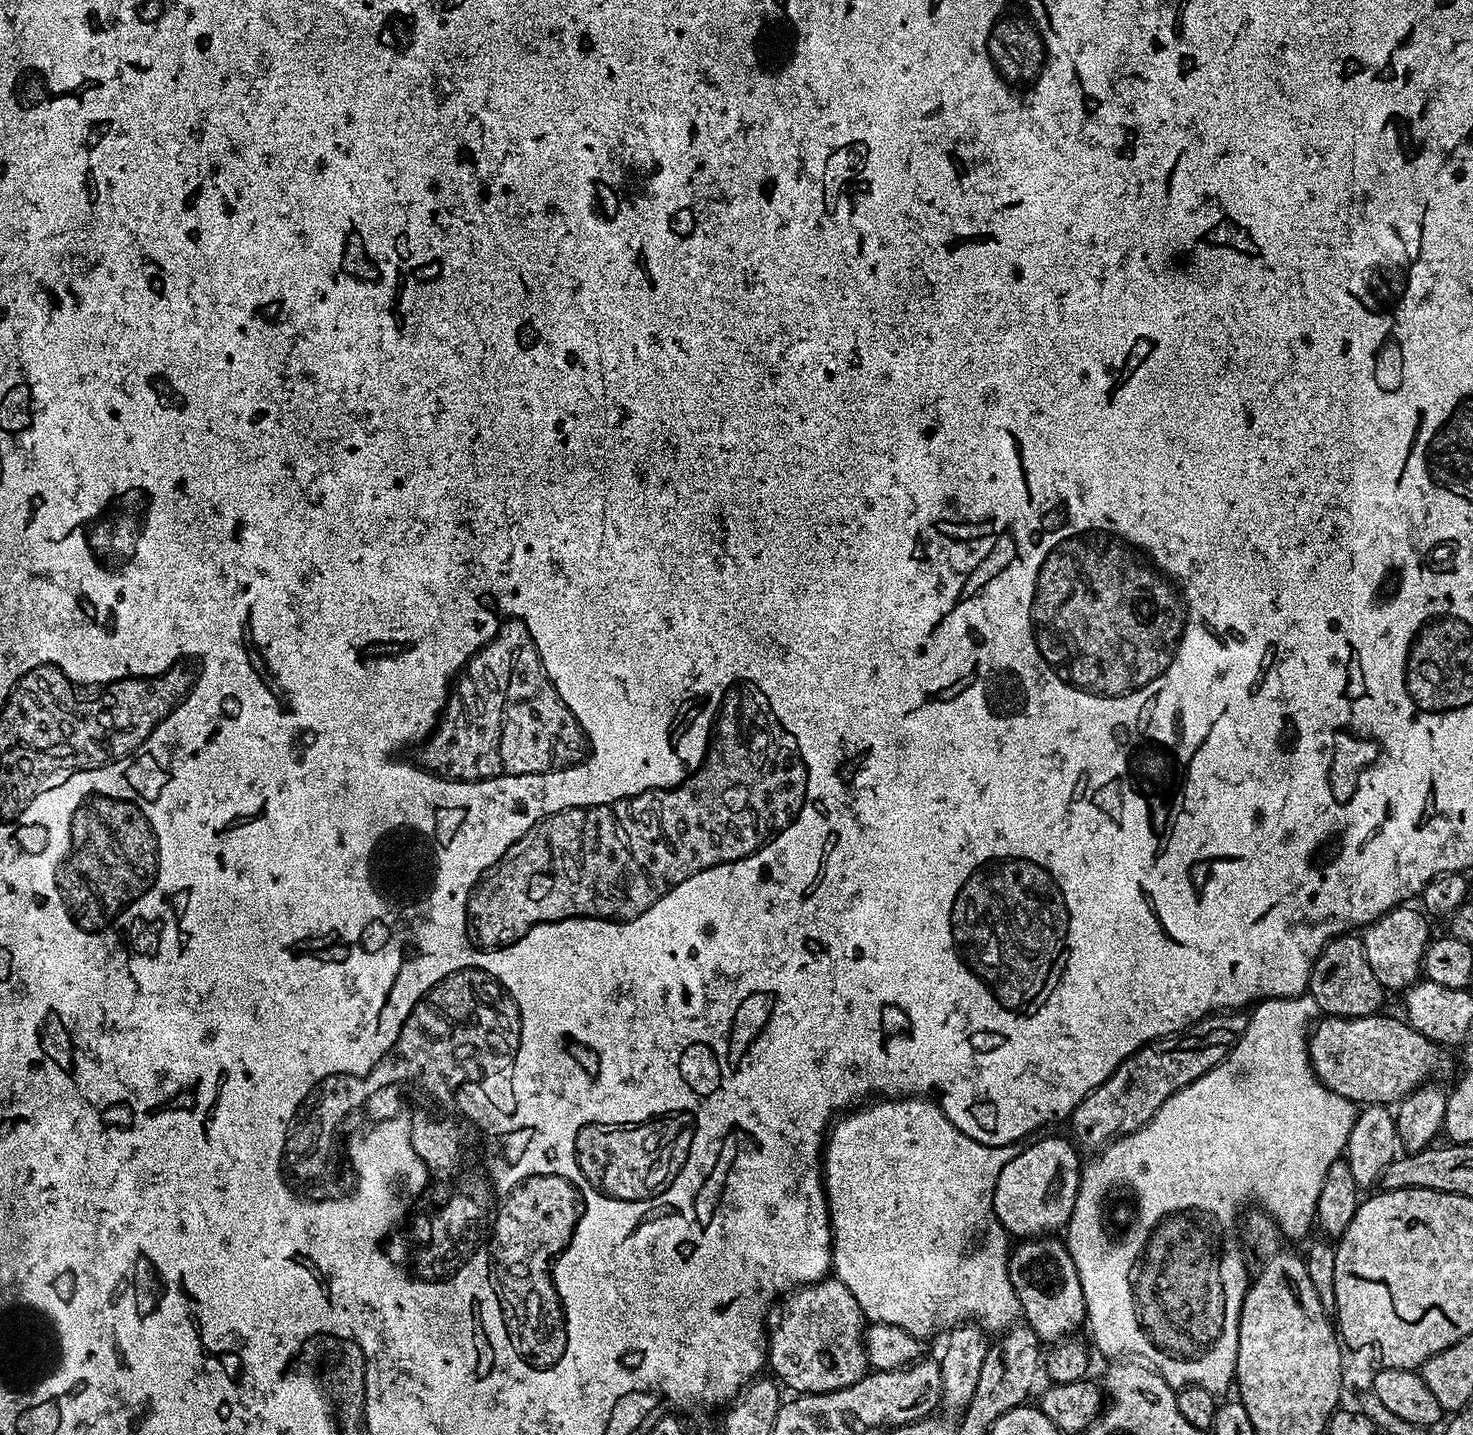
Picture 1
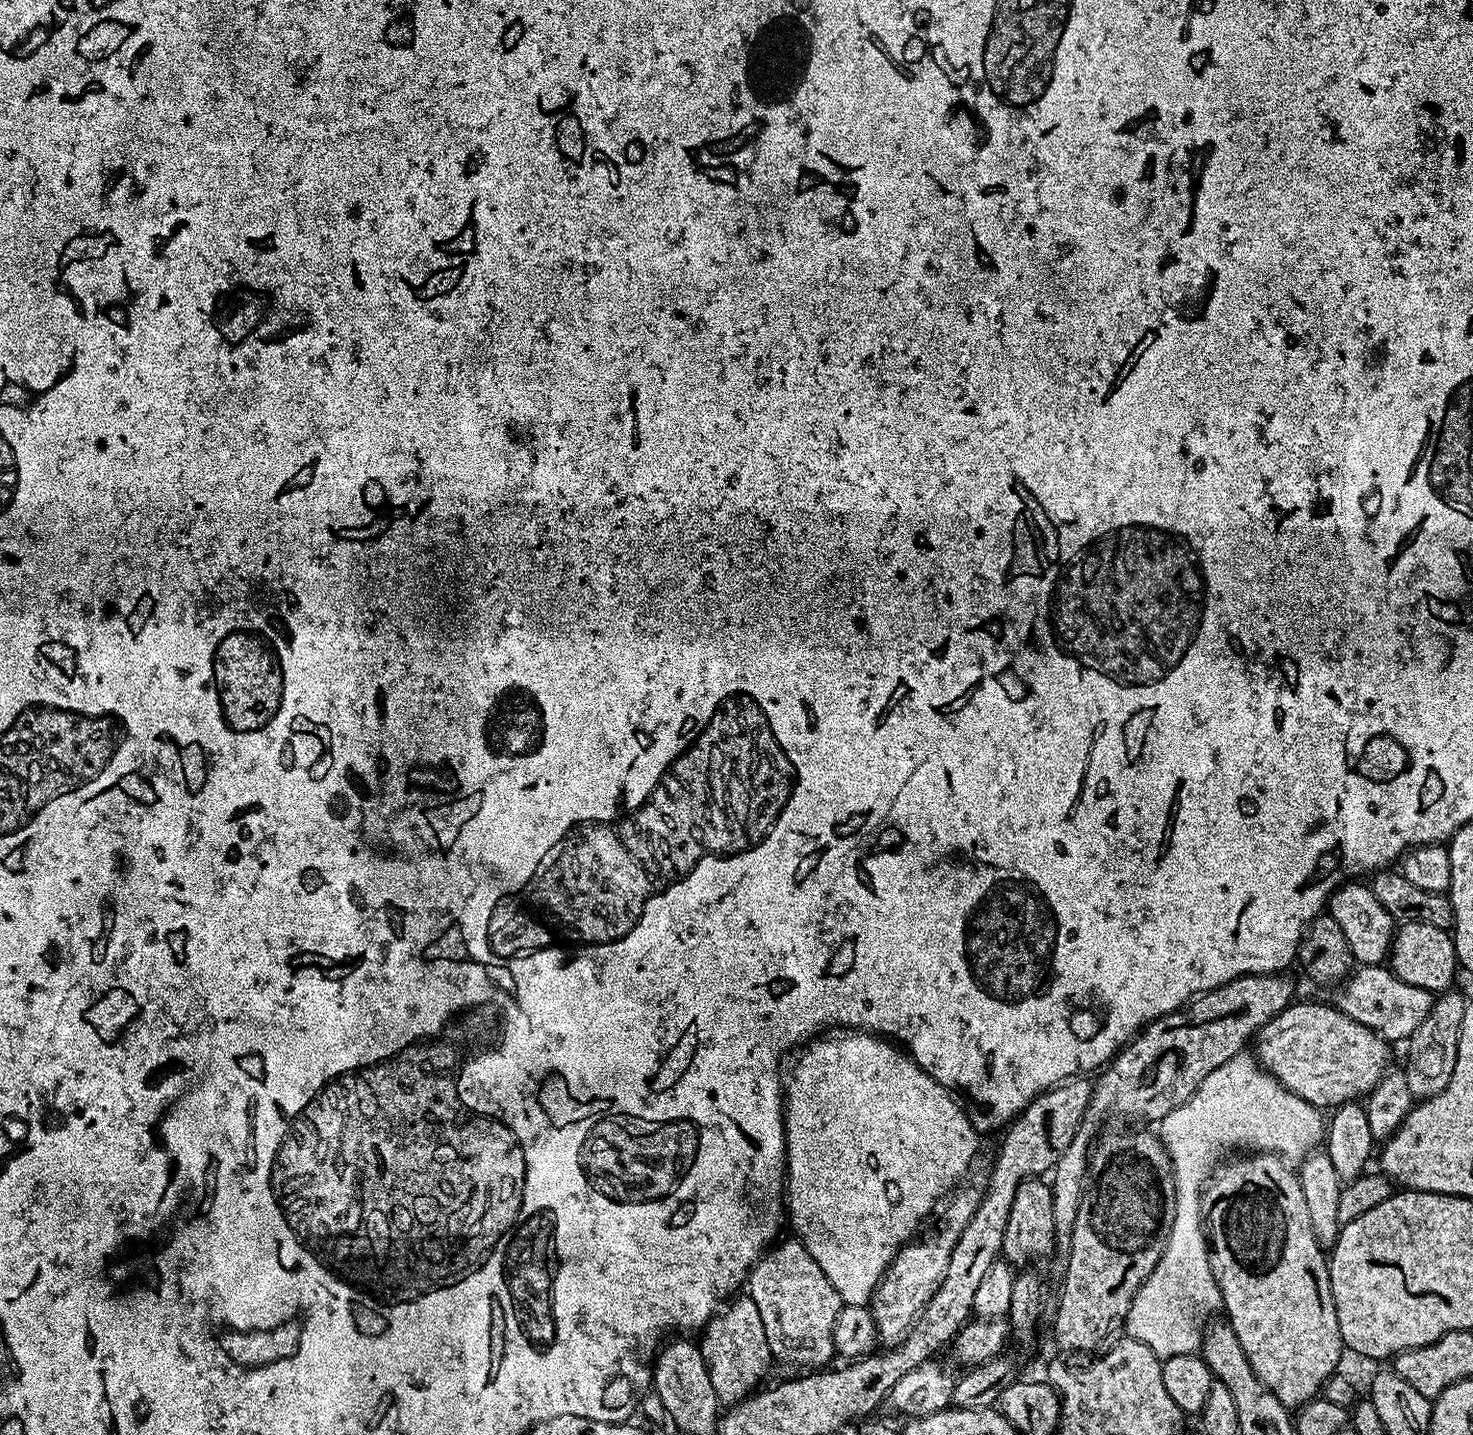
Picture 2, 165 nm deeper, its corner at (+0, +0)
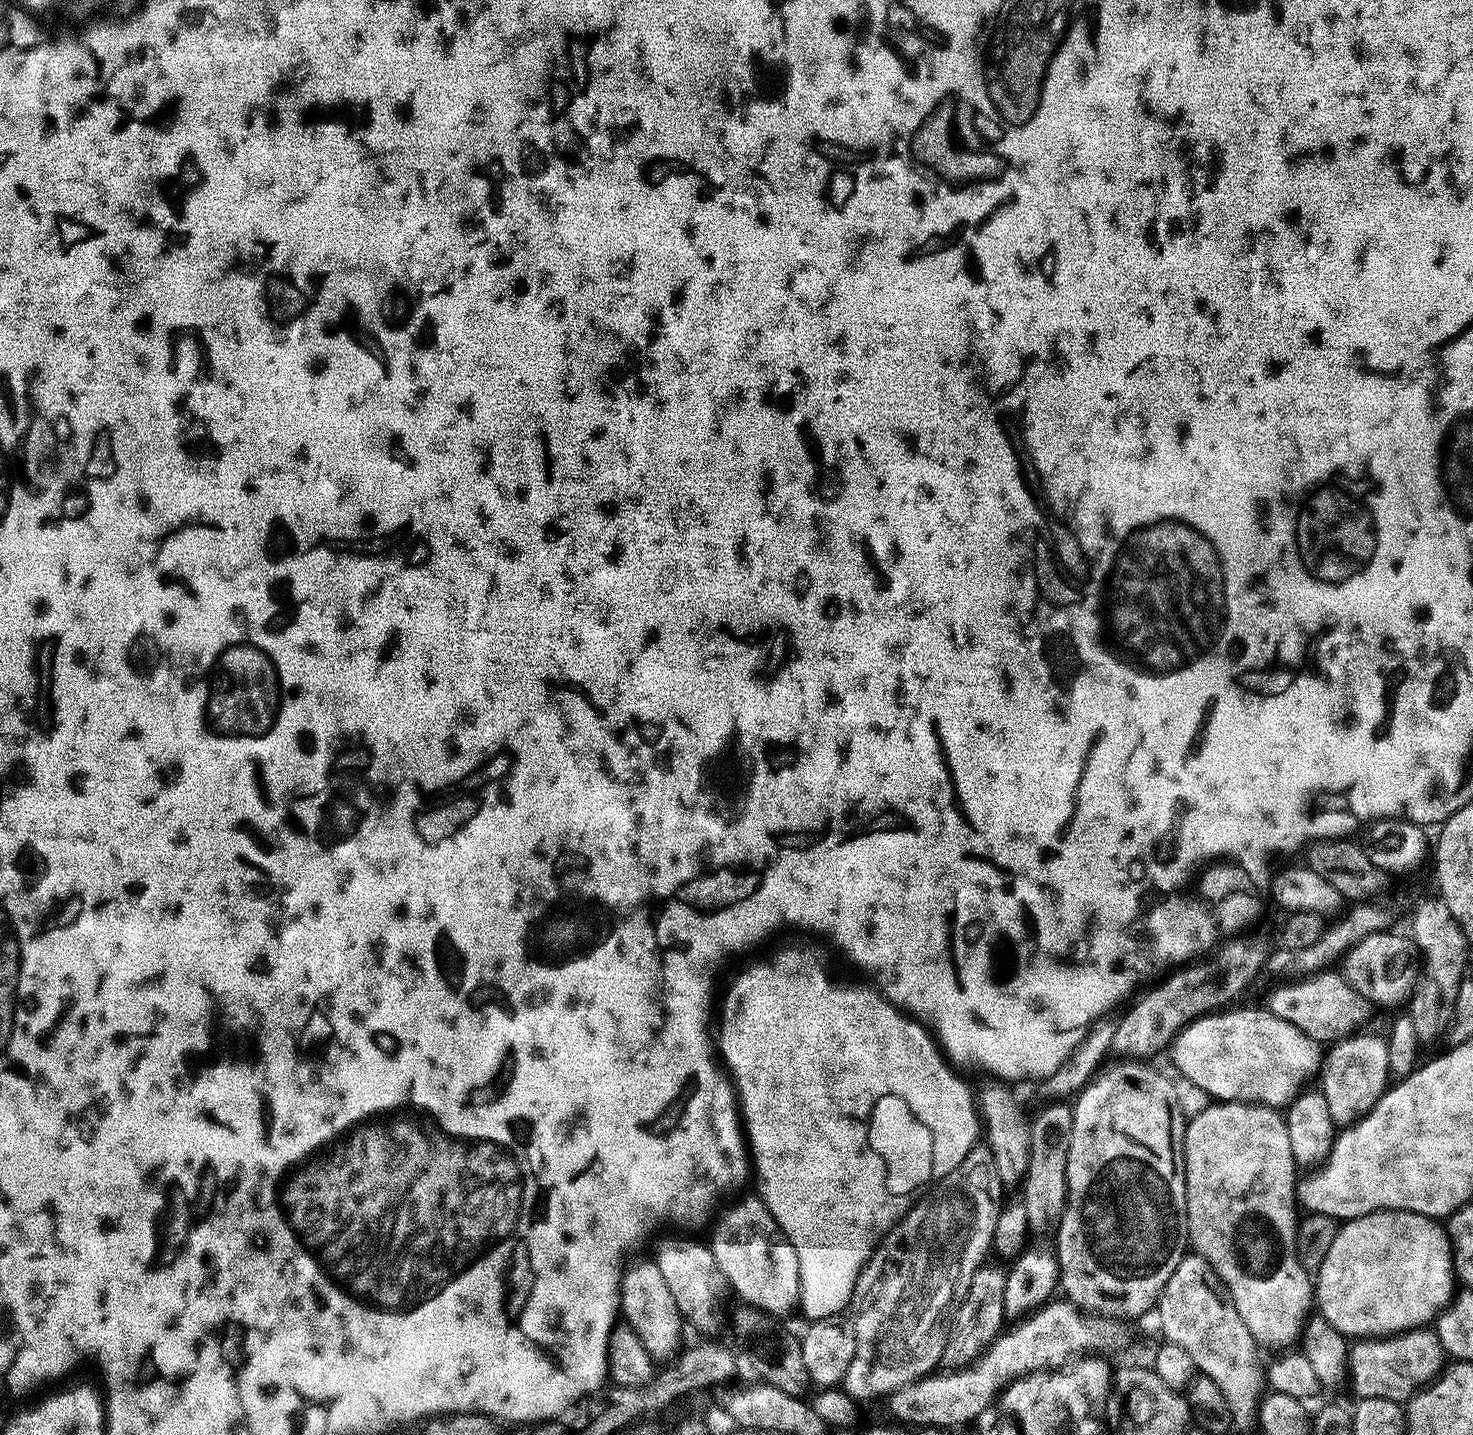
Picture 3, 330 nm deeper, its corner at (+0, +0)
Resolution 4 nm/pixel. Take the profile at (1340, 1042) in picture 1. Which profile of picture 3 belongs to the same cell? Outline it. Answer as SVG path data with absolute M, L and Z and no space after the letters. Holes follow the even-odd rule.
M1229 1007L1227 1010L1217 1010L1209 1012L1206 1016L1197 1016L1196 1019L1185 1025L1170 1043L1170 1052L1172 1050L1172 1064L1193 1084L1196 1088L1201 1088L1204 1092L1209 1092L1211 1099L1216 1102L1243 1102L1246 1104L1267 1104L1269 1108L1277 1110L1283 1109L1291 1104L1295 1096L1300 1095L1304 1084L1308 1079L1315 1077L1320 1071L1322 1063L1322 1044L1321 1041L1315 1040L1305 1032L1300 1032L1298 1026L1294 1026L1285 1020L1279 1021L1278 1027L1284 1032L1289 1032L1296 1038L1296 1044L1288 1040L1284 1044L1284 1060L1292 1064L1296 1060L1296 1076L1287 1080L1278 1069L1268 1068L1264 1065L1264 1052L1268 1052L1275 1042L1276 1036L1268 1032L1272 1024L1277 1023L1274 1013L1268 1011L1267 1007L1260 1008L1234 1008Z

